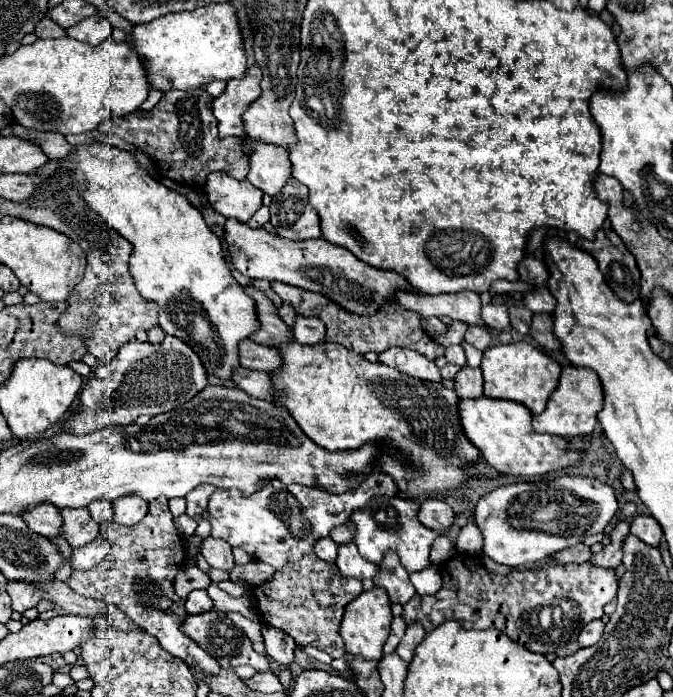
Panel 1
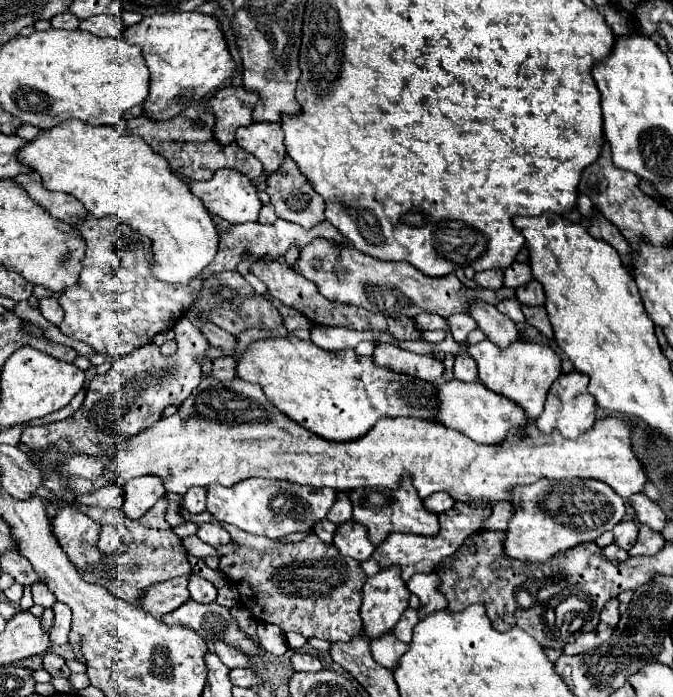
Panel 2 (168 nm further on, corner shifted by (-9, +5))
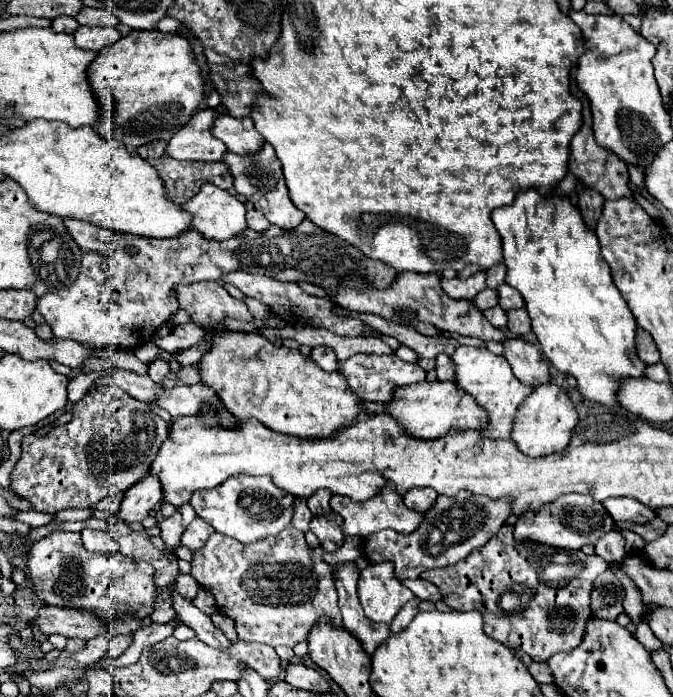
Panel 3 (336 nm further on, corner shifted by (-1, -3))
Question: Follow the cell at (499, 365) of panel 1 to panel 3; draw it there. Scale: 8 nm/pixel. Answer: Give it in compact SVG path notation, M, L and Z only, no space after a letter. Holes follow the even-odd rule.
M469 345L457 347L457 351L451 355L455 361L457 371L457 387L467 391L487 413L489 413L489 427L483 429L485 435L497 435L497 439L511 439L513 421L517 417L519 405L529 397L533 387L519 383L519 379L513 375L509 363L505 357L495 355L487 349L477 349Z

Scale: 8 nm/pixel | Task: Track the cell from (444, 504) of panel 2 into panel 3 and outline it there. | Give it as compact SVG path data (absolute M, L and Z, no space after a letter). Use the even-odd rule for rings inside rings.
M429 487L415 488L403 497L403 502L409 509L425 515L435 505L437 496L438 494Z

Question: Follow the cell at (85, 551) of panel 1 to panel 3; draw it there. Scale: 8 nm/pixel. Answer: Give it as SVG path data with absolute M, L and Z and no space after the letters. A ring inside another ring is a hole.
M83 529L81 537L83 537L83 545L87 551L95 551L95 553L117 553L119 551L117 541L107 531Z

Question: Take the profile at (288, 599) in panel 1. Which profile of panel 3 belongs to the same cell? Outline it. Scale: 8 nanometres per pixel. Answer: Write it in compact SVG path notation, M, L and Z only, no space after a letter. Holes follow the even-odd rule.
M287 527L285 531L281 531L279 535L273 535L273 539L263 539L261 543L253 543L253 545L245 545L245 543L239 543L237 539L231 539L231 537L225 537L221 533L213 533L209 537L209 541L205 543L205 547L201 547L201 551L195 551L193 553L193 561L191 561L191 575L195 577L195 581L207 589L215 599L217 599L217 607L221 613L225 613L227 617L231 617L235 621L235 629L239 633L239 639L243 641L257 641L257 643L265 643L265 645L271 645L271 647L277 647L277 645L287 645L287 647L295 647L297 643L301 641L307 641L313 625L321 619L321 617L327 617L335 627L343 627L343 621L341 621L341 611L339 611L339 605L337 605L337 589L335 589L335 569L329 567L325 561L323 561L323 551L321 547L313 549L305 543L305 535L301 535L301 531L297 531L295 527Z

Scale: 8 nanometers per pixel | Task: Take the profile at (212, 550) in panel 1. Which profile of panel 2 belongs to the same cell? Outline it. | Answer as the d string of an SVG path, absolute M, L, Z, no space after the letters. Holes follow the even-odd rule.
M197 523L197 537L209 545L225 545L231 541L231 535L219 523Z

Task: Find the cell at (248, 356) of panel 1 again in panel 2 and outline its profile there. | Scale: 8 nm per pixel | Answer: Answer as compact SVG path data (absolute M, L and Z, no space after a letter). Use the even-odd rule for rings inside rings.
M205 323L201 327L201 333L205 333L205 339L213 345L213 347L223 347L225 351L231 351L235 347L235 337L229 335L227 331L221 331L221 327L213 325L213 323Z

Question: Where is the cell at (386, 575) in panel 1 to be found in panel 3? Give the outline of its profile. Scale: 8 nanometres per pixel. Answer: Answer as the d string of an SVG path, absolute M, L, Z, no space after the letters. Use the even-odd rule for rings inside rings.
M469 493L457 495L457 499L437 497L437 507L425 515L421 527L413 535L401 535L393 529L385 529L377 535L371 535L365 541L365 557L369 563L395 563L395 575L399 581L417 579L427 569L447 567L465 559L473 549L485 545L511 515L509 499L485 499Z

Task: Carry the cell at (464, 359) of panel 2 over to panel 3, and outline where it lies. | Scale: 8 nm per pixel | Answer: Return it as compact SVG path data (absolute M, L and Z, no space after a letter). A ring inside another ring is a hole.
M445 353L437 355L435 363L437 363L435 371L437 371L437 377L441 381L453 381L455 379L455 363L453 363L453 359L449 355L445 355Z

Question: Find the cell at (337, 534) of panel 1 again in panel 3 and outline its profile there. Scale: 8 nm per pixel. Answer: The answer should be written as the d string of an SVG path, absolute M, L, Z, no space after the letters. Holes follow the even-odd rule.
M317 491L317 495L313 495L309 501L307 501L307 507L311 509L311 513L313 515L329 515L329 513L333 513L333 509L331 509L331 505L329 505L329 499L331 499L331 495L329 495L329 491Z

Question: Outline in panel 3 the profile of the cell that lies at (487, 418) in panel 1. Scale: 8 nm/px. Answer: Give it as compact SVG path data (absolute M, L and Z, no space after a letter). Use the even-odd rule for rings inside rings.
M423 381L419 385L399 387L395 391L395 399L387 405L387 411L409 431L409 435L417 435L419 439L437 439L447 435L449 429L485 429L489 425L489 415L485 409L481 409L451 381Z

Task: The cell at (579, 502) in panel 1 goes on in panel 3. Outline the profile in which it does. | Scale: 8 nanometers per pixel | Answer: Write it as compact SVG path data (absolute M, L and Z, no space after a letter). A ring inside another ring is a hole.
M569 493L547 503L535 515L525 515L525 519L519 519L513 527L513 535L521 543L535 541L565 551L579 551L587 543L597 543L611 529L613 519L609 511L603 507L603 503L595 503L593 499L589 499L589 495Z

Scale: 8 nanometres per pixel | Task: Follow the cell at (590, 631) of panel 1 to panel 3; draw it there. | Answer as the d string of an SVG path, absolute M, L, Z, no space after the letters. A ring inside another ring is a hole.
M605 571L599 575L597 583L593 583L593 595L591 595L591 609L595 619L607 619L615 621L619 613L623 613L623 597L625 591L617 579L613 579L611 571Z

